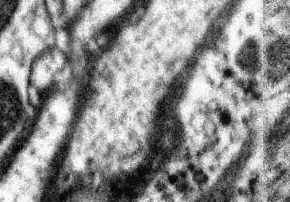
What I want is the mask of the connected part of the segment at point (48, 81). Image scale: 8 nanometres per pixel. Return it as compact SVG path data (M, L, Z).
M50 49L50 51L44 51L40 57L36 57L36 61L32 63L30 84L36 87L42 97L48 95L48 91L55 86L54 75L66 65L64 59L66 57L62 51Z

